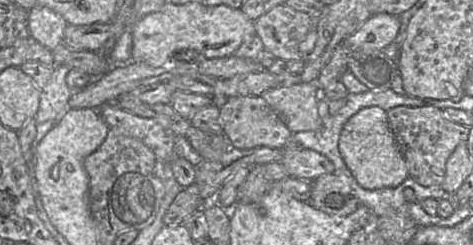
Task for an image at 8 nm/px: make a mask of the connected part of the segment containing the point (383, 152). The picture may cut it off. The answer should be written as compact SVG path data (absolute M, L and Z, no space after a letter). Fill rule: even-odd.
M365 107L346 122L339 138L339 152L358 184L365 189L396 187L409 176L406 161L389 126L387 112L380 107Z

